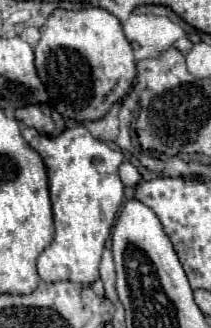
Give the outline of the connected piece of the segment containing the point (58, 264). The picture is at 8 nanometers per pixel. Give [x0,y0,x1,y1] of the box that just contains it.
[21,126,125,286]

